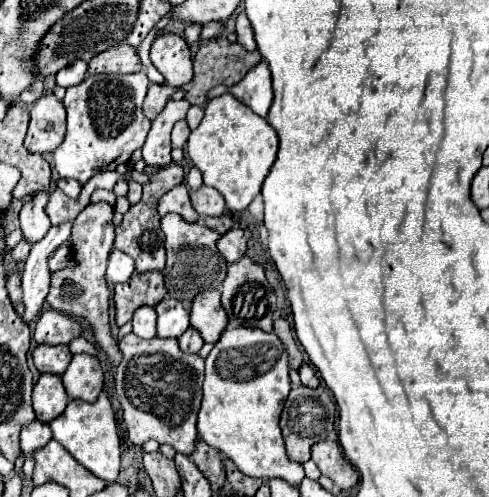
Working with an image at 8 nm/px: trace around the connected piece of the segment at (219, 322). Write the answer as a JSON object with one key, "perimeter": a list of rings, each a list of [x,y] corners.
{"perimeter":[[[206,290],[200,292],[192,300],[190,308],[190,324],[202,334],[204,342],[218,342],[220,332],[228,324],[228,316],[224,308],[220,306],[220,292],[218,290]]]}

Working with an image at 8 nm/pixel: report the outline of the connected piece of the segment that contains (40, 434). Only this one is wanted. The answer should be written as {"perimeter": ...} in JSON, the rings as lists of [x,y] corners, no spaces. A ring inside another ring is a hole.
{"perimeter":[[[38,420],[30,422],[28,426],[22,428],[22,434],[20,434],[20,448],[22,448],[22,454],[24,454],[24,476],[28,480],[32,480],[32,472],[34,472],[34,454],[36,450],[44,448],[44,444],[48,444],[52,440],[52,430],[48,424],[42,424]]]}

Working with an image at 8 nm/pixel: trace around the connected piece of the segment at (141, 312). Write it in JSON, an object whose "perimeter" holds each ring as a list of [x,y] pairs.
{"perimeter":[[[142,306],[134,312],[132,318],[134,324],[134,332],[140,338],[154,338],[156,336],[156,312],[152,306]]]}

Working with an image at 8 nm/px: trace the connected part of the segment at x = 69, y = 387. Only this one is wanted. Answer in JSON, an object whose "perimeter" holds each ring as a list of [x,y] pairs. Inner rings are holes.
{"perimeter":[[[74,354],[70,366],[62,376],[62,382],[70,398],[96,402],[98,394],[102,392],[102,378],[102,368],[96,356]]]}

